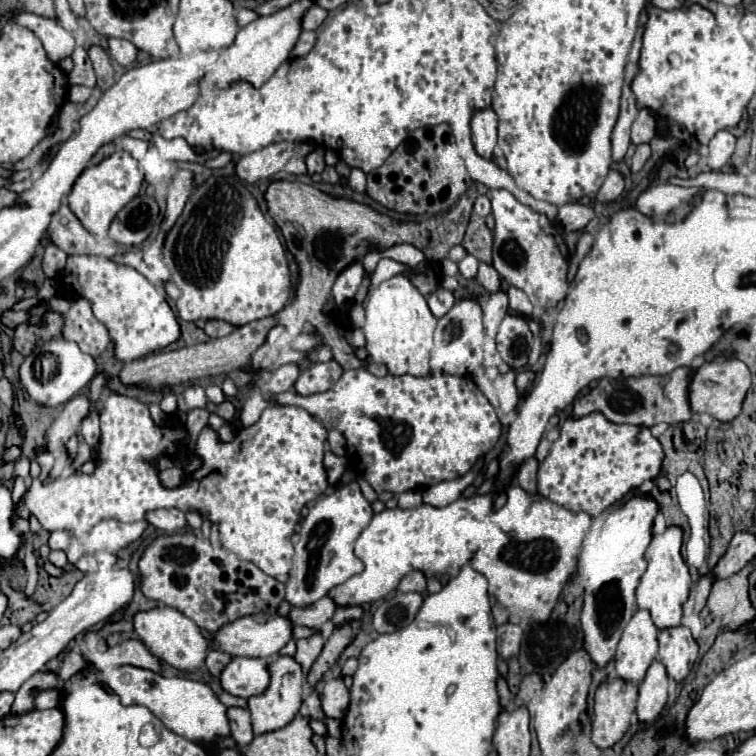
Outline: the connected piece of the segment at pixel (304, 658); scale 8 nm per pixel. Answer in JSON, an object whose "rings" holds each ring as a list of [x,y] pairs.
{"rings":[[[313,634],[311,638],[301,638],[297,640],[297,652],[295,652],[295,660],[301,664],[303,672],[307,674],[311,664],[315,662],[315,658],[319,656],[323,648],[323,638],[321,634]]]}

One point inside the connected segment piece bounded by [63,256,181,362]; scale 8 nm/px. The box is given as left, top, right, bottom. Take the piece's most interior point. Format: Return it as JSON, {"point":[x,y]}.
{"point":[139,320]}

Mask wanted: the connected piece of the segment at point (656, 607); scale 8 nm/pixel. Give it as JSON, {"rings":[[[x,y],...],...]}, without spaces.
{"rings":[[[669,526],[663,534],[653,536],[645,552],[647,570],[637,586],[637,606],[651,612],[653,622],[659,630],[681,624],[681,616],[683,616],[681,606],[687,600],[687,592],[691,586],[691,576],[681,556],[681,546],[683,546],[683,530],[679,526]]]}

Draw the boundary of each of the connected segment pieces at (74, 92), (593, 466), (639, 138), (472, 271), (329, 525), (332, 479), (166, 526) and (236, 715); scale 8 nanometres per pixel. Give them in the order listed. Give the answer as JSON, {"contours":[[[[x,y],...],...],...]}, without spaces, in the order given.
{"contours":[[[[71,86],[71,92],[69,92],[71,102],[87,102],[89,96],[91,96],[91,88],[87,88],[87,86]]],[[[587,414],[579,420],[567,418],[561,436],[551,444],[549,456],[539,466],[537,494],[567,510],[585,510],[597,516],[629,490],[655,478],[661,472],[661,462],[663,448],[645,426],[613,424],[603,414]]],[[[641,110],[637,120],[633,122],[633,128],[631,128],[631,142],[637,146],[643,144],[643,142],[649,142],[656,135],[657,125],[653,112],[651,110]]],[[[465,256],[461,262],[459,262],[459,272],[463,278],[475,278],[477,274],[477,264],[479,260],[475,256]]],[[[349,482],[337,492],[321,498],[305,516],[299,528],[299,540],[295,544],[293,570],[289,576],[285,600],[291,606],[309,606],[323,598],[333,586],[343,584],[347,578],[363,570],[361,560],[353,554],[353,542],[361,530],[371,522],[373,510],[371,504],[363,498],[359,484]]],[[[325,452],[325,458],[323,458],[323,466],[327,470],[327,480],[329,480],[329,486],[335,486],[337,480],[341,478],[341,474],[345,472],[348,465],[348,460],[345,457],[335,456],[333,452]]],[[[157,508],[157,510],[149,510],[145,514],[145,520],[149,524],[153,524],[155,528],[163,530],[163,532],[175,532],[175,530],[181,530],[187,524],[185,514],[179,508]]],[[[231,706],[231,708],[227,708],[227,718],[229,718],[229,728],[231,728],[231,738],[237,744],[249,744],[253,740],[249,710]]]]}

